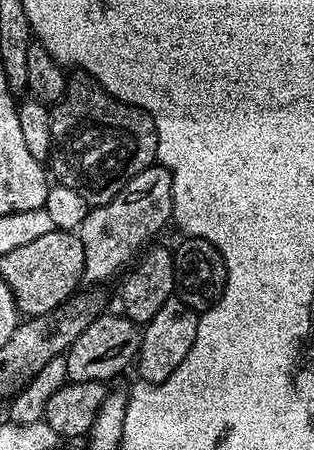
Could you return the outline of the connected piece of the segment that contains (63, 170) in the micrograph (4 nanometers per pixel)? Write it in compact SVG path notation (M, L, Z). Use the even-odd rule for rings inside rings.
M88 74L74 75L77 76L74 79L72 76L65 84L65 96L51 107L47 163L51 168L52 178L60 186L75 189L79 197L88 201L90 208L102 207L118 195L140 171L154 166L157 158L157 130L155 121L141 108L132 107L122 99L116 99L100 83L91 81Z

